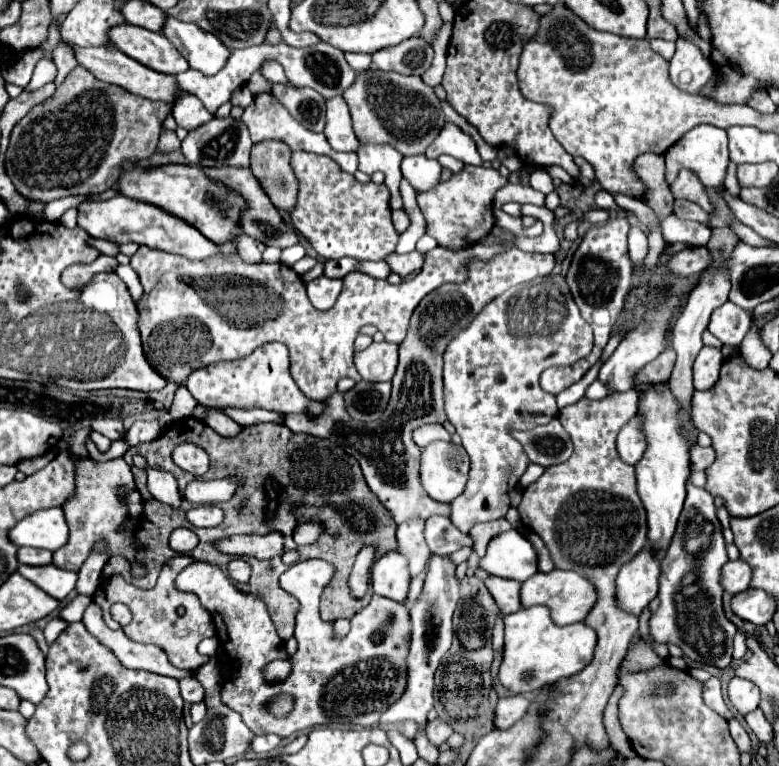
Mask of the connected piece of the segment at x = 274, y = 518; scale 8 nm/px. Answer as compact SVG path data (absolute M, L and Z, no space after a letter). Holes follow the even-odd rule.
M185 417L185 419L173 421L165 429L165 433L159 435L153 443L143 443L143 445L137 445L137 447L129 449L123 455L123 459L133 469L137 491L143 495L143 501L145 501L145 513L139 521L139 533L137 533L137 539L147 549L145 557L137 559L137 563L145 567L145 575L135 577L131 573L131 565L129 565L127 559L113 557L103 569L105 577L121 573L135 587L151 589L156 585L159 569L165 563L165 559L171 559L171 557L177 555L169 547L169 535L171 535L173 529L181 527L181 521L185 519L185 509L187 507L191 509L193 505L183 501L181 509L171 509L175 513L175 523L163 523L163 503L153 499L153 495L147 491L147 483L145 483L147 481L147 471L135 467L133 457L141 455L141 457L145 457L149 467L165 469L165 471L173 473L175 479L179 481L179 491L183 493L185 485L193 479L193 475L179 469L171 459L173 447L177 443L183 443L183 441L193 441L209 453L211 467L201 479L219 479L219 477L227 477L227 475L233 475L233 473L245 473L245 481L237 489L233 499L227 501L227 503L219 503L219 507L225 513L223 523L217 525L217 527L211 527L211 529L191 527L199 537L199 545L189 553L189 557L193 557L195 561L215 563L219 567L227 567L227 563L235 557L217 551L213 547L213 541L221 541L221 539L231 537L231 535L245 535L245 533L249 533L249 535L267 535L267 533L279 531L285 537L283 551L297 551L299 561L303 561L303 559L323 559L323 561L329 561L335 567L333 579L323 589L323 597L321 597L321 617L325 621L335 621L339 617L351 619L351 613L357 613L359 609L363 609L363 605L371 597L371 589L365 597L355 599L351 595L349 581L347 581L349 575L351 575L355 557L361 551L361 547L365 547L365 545L375 545L377 555L395 551L395 545L397 545L395 529L397 529L397 525L395 525L393 517L387 513L387 509L383 509L383 505L379 505L379 499L367 489L367 483L363 479L361 467L355 461L355 457L347 455L339 445L335 445L327 439L315 437L311 433L293 433L283 423L247 425L247 427L241 429L239 435L223 437L217 431L213 431L207 423L203 423L195 417ZM303 519L319 519L319 521L325 523L325 533L321 535L321 539L315 545L297 547L291 539L293 527L297 525L297 521L303 521Z

